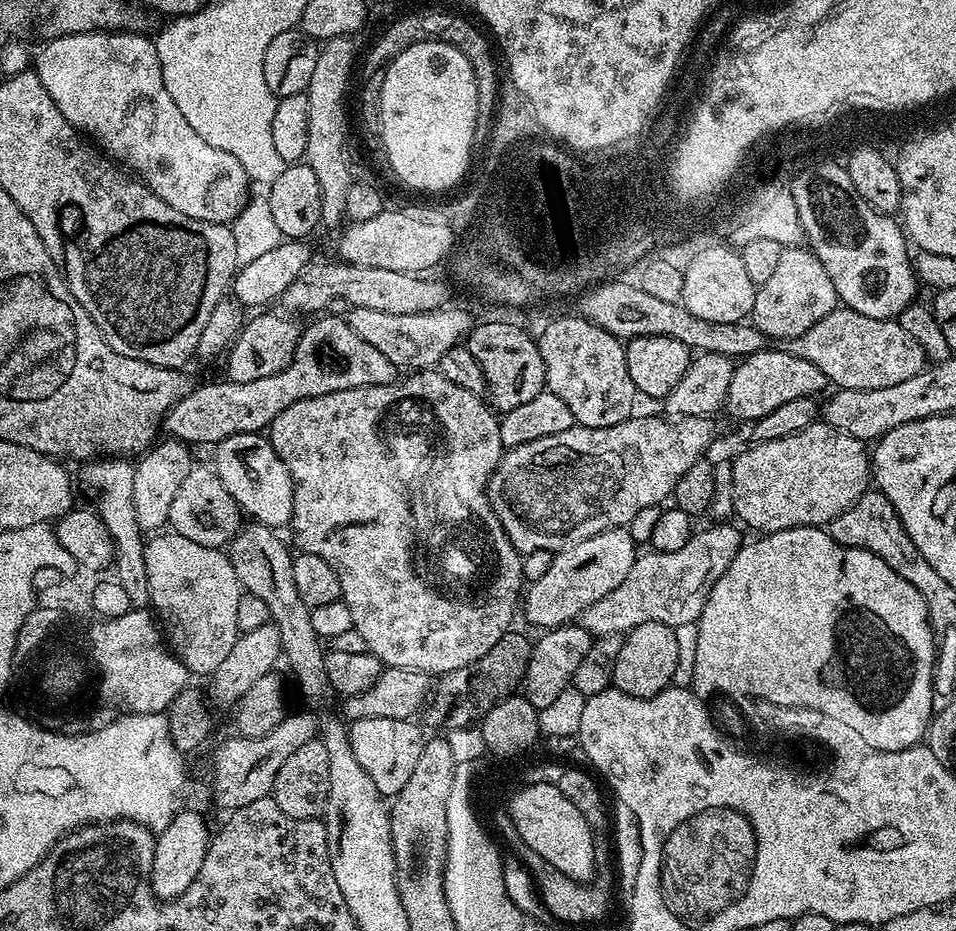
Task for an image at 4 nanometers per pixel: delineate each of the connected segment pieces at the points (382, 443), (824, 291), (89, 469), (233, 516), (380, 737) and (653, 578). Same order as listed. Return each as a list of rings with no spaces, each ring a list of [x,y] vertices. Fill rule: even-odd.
[[[416,370],[411,374],[405,375],[405,378],[397,378],[393,384],[379,384],[378,386],[362,386],[354,390],[338,390],[330,394],[322,394],[318,398],[306,398],[294,402],[294,406],[286,406],[286,410],[282,410],[282,414],[278,414],[278,418],[274,418],[274,422],[270,426],[270,439],[274,450],[278,454],[278,458],[282,458],[282,462],[286,466],[286,470],[290,470],[290,478],[294,486],[294,510],[292,511],[292,519],[290,528],[296,531],[296,544],[300,552],[306,554],[318,554],[318,558],[322,558],[327,564],[332,565],[334,574],[338,574],[338,582],[340,583],[340,595],[346,602],[346,606],[350,606],[350,618],[352,626],[358,634],[362,634],[362,639],[366,642],[368,651],[373,656],[380,659],[381,665],[389,668],[405,668],[406,670],[414,670],[415,672],[426,672],[429,674],[443,674],[453,672],[454,670],[462,670],[463,668],[471,668],[474,662],[478,662],[482,658],[482,654],[486,654],[498,642],[498,638],[504,635],[500,633],[500,628],[510,628],[513,620],[508,617],[508,608],[472,608],[472,599],[474,597],[474,588],[479,585],[486,584],[504,584],[504,580],[516,580],[516,576],[524,580],[524,561],[521,553],[516,551],[516,547],[510,542],[508,535],[504,533],[504,527],[500,520],[494,514],[492,503],[488,500],[488,480],[496,472],[497,466],[500,464],[500,457],[504,455],[506,449],[500,440],[500,422],[497,413],[481,397],[470,394],[470,390],[462,390],[462,386],[454,386],[454,382],[446,382],[446,378],[442,378],[442,374],[438,370]],[[440,432],[440,448],[436,444],[432,444],[432,440],[428,436],[436,436]],[[412,492],[412,496],[416,499],[416,516],[408,516],[404,520],[404,524],[400,524],[400,520],[396,515],[400,512],[400,507],[408,500],[408,495]],[[464,580],[468,583],[462,596],[455,596],[455,592],[463,586]]]
[[[788,246],[778,258],[778,266],[756,289],[750,323],[765,338],[790,342],[810,330],[814,322],[822,322],[838,306],[838,297],[826,266],[810,250],[800,246]]]
[[[96,458],[85,463],[80,472],[80,480],[88,488],[100,492],[100,521],[110,530],[112,541],[116,544],[114,557],[114,578],[126,589],[133,609],[144,610],[150,604],[150,590],[147,584],[146,562],[144,561],[145,537],[136,521],[136,511],[132,505],[132,483],[134,468],[124,458]]]
[[[193,466],[190,474],[186,474],[182,481],[182,486],[178,486],[178,494],[174,494],[168,524],[173,533],[190,538],[191,541],[198,542],[199,546],[223,549],[232,543],[240,531],[242,513],[211,467]]]
[[[398,718],[353,720],[348,729],[348,738],[358,766],[362,766],[362,770],[370,776],[370,782],[374,782],[374,786],[385,798],[395,798],[402,786],[406,786],[410,774],[414,774],[414,766],[418,766],[425,741],[425,737],[420,736],[420,728],[416,722]]]
[[[720,522],[716,528],[705,532],[697,531],[682,546],[682,550],[673,552],[645,551],[637,555],[630,574],[606,598],[598,598],[578,618],[581,628],[585,628],[594,638],[627,634],[646,622],[662,622],[670,628],[679,624],[696,624],[708,601],[712,588],[722,578],[736,556],[738,541],[731,523]]]

